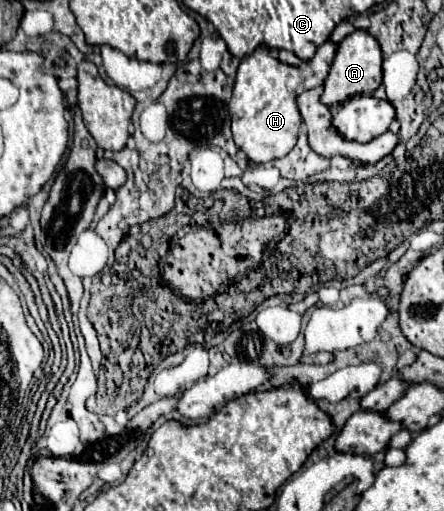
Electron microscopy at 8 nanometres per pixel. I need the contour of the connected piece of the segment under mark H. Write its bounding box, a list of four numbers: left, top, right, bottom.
[229,41,337,163]

